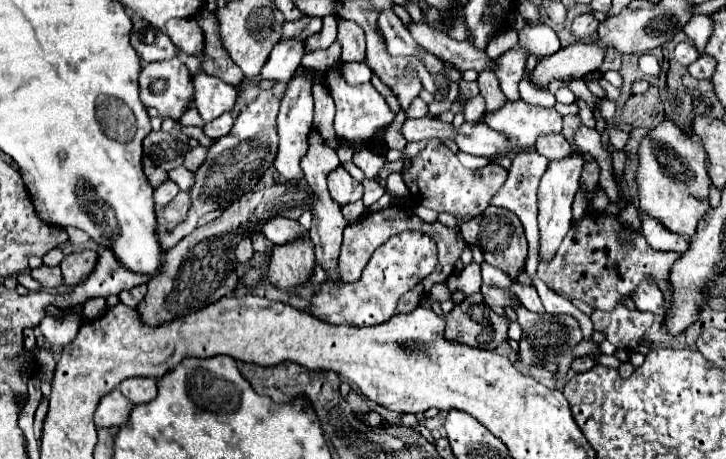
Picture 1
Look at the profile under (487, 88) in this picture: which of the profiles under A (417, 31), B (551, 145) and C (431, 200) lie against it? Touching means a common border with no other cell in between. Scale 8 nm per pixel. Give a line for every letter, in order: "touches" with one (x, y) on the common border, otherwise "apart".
A: touches (487, 70)
B: apart
C: apart

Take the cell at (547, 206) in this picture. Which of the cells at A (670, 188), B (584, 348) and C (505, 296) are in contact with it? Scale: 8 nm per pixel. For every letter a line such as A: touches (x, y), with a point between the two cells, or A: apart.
A: apart
B: apart
C: apart

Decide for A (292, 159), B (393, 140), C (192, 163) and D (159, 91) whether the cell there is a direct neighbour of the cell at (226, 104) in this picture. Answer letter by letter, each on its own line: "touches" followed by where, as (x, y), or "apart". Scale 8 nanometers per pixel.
A: apart
B: apart
C: apart
D: touches (193, 92)

